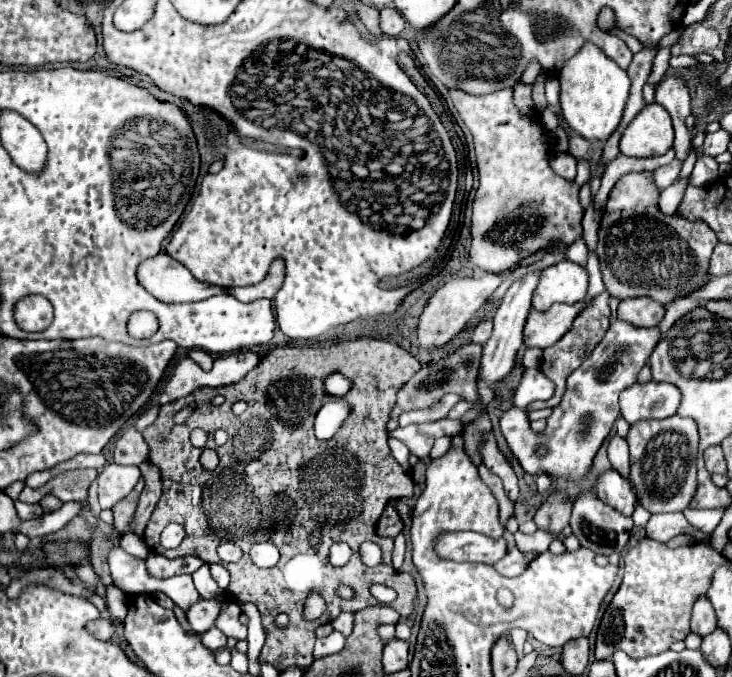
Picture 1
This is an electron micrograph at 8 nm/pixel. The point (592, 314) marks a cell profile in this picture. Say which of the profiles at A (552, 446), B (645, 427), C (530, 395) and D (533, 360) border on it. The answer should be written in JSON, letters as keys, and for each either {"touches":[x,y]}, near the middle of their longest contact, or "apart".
{"A":{"touches":[580,365]},"B":"apart","C":{"touches":[550,381]},"D":{"touches":[541,358]}}

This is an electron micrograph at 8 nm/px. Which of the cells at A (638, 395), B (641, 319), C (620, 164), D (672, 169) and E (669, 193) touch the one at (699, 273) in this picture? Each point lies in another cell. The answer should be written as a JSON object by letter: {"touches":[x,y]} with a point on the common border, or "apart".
{"A":"apart","B":{"touches":[645,296]},"C":{"touches":[622,176]},"D":{"touches":[654,181]},"E":{"touches":[660,206]}}

